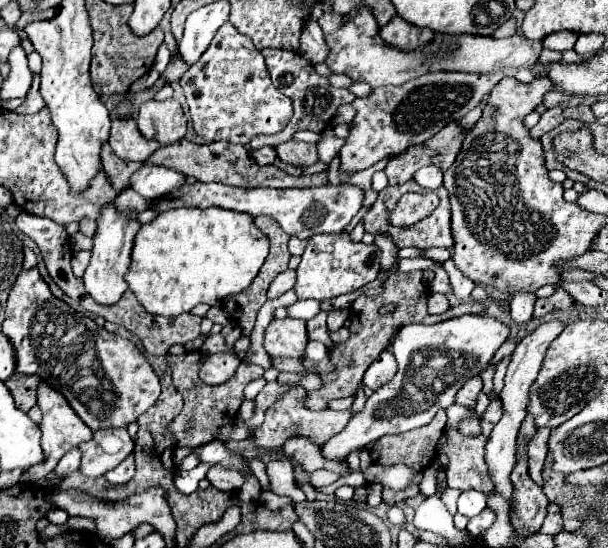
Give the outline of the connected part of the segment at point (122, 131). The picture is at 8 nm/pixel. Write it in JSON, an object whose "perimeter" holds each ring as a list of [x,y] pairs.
{"perimeter":[[[133,118],[113,120],[109,144],[117,156],[133,162],[147,162],[151,154],[161,146],[157,140],[143,138]]]}

